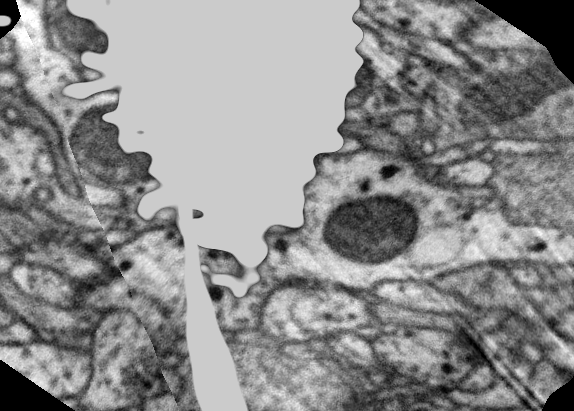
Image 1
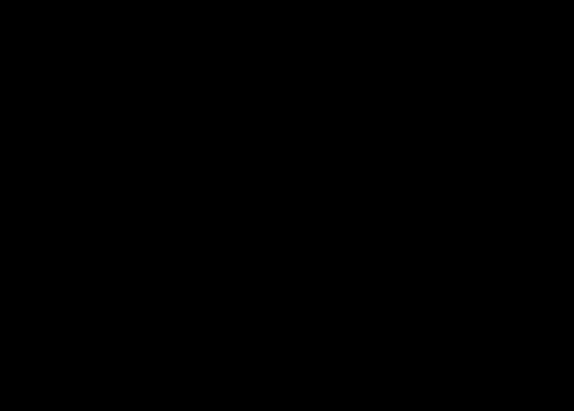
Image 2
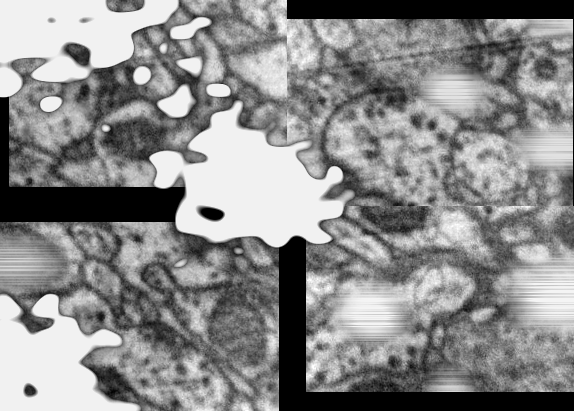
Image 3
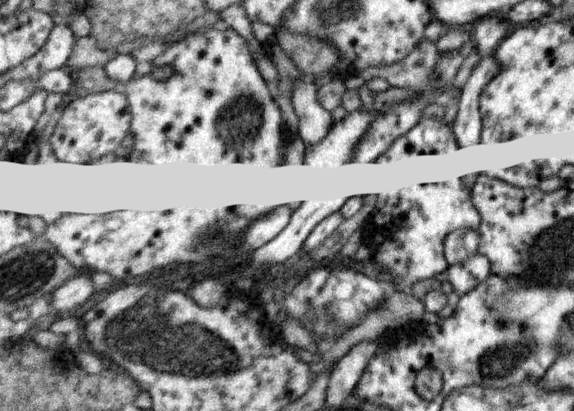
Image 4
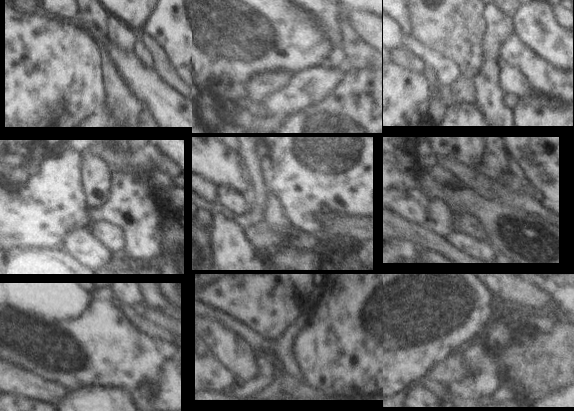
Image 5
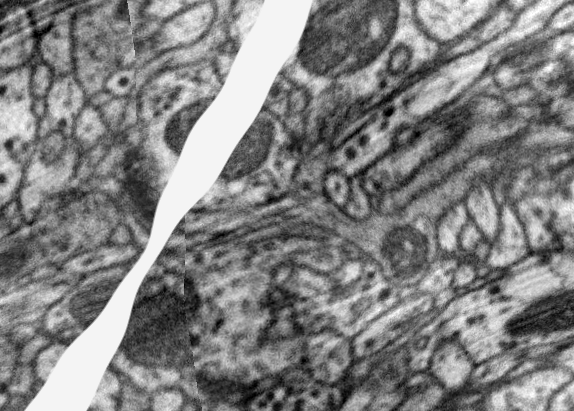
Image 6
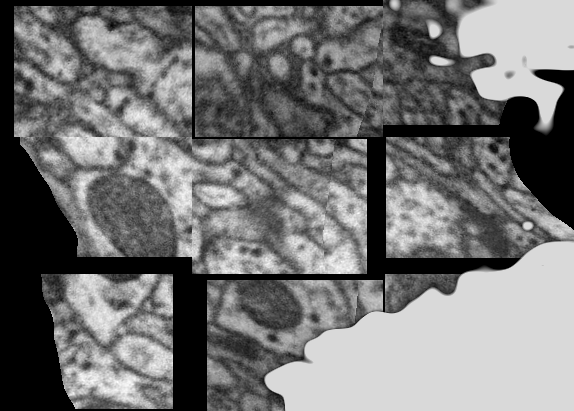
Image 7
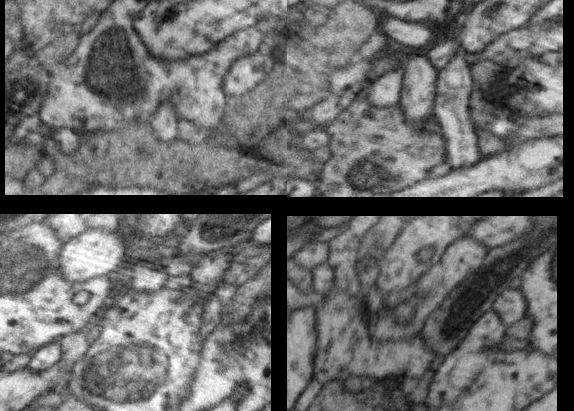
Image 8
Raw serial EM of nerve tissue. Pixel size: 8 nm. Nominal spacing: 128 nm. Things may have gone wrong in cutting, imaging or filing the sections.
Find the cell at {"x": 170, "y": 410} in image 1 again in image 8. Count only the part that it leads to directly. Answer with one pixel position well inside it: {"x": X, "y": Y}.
{"x": 464, "y": 258}

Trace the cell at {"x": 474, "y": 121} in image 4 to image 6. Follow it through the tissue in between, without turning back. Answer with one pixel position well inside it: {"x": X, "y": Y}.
{"x": 482, "y": 210}

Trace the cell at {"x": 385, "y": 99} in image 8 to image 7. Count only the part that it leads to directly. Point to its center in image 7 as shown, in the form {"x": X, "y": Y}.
{"x": 353, "y": 89}

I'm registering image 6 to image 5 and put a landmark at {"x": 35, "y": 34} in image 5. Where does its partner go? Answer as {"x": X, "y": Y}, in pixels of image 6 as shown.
{"x": 572, "y": 46}

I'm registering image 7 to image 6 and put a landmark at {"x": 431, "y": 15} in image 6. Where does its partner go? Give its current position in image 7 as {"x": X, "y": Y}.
{"x": 88, "y": 137}

